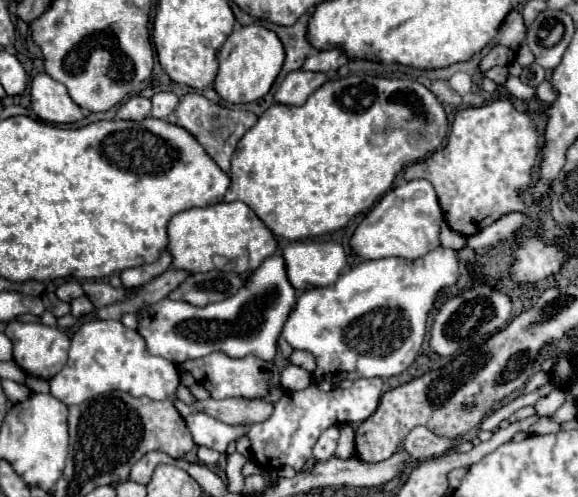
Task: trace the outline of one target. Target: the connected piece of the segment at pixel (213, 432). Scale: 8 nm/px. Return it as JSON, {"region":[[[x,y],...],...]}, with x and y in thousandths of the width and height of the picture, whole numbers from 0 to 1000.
{"region":[[[346,831],[325,835],[322,855],[332,867],[339,895],[356,895],[377,911],[391,911],[394,891],[412,887],[429,871],[429,855],[394,855],[367,839],[353,839],[353,851],[346,851]]]}

